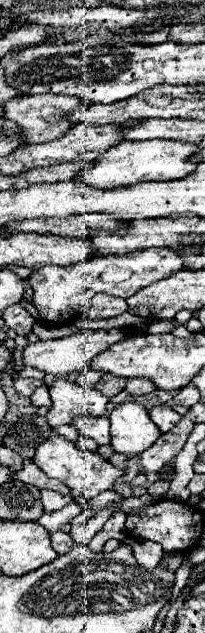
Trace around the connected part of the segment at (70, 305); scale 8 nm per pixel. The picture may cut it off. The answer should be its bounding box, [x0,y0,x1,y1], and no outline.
[29,248,185,326]

